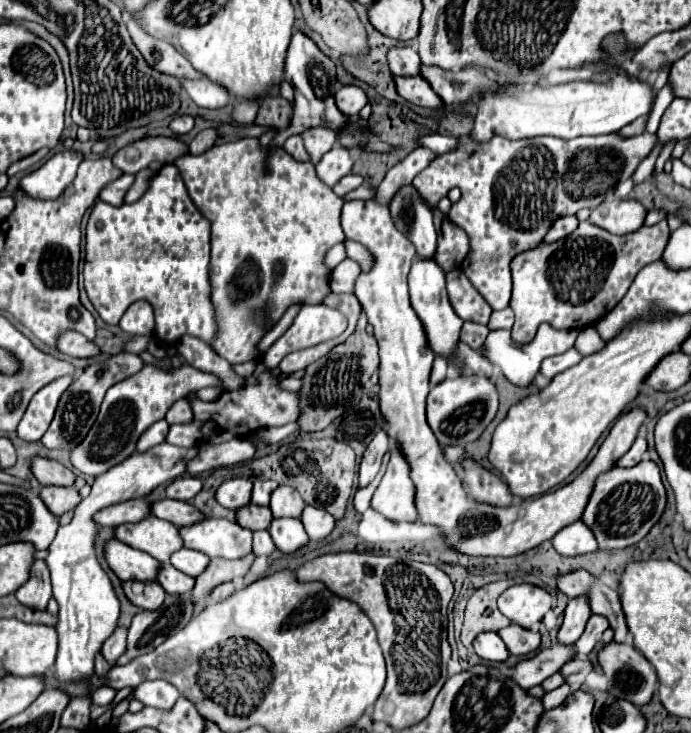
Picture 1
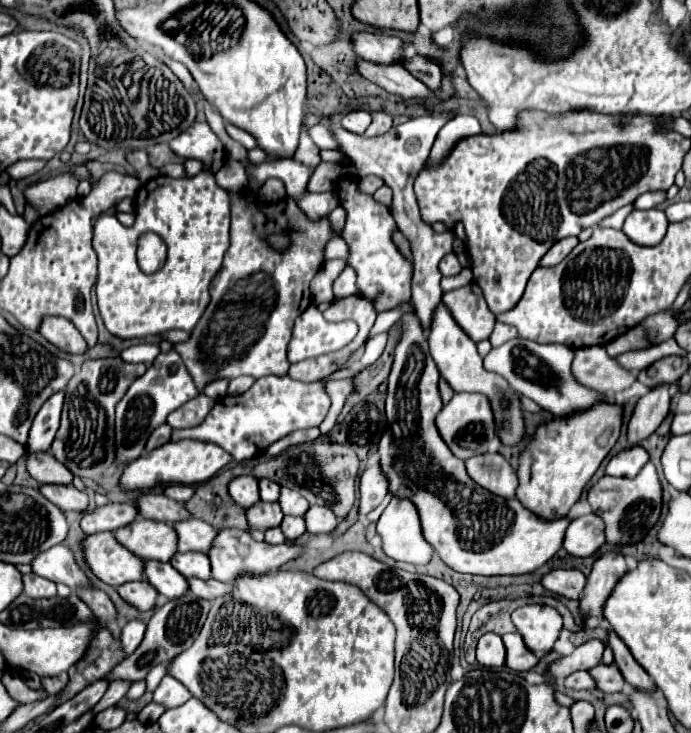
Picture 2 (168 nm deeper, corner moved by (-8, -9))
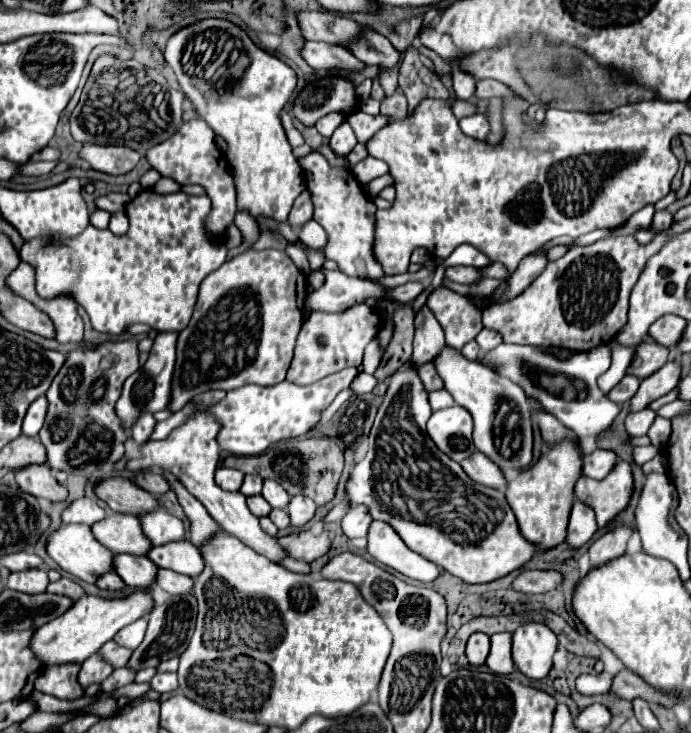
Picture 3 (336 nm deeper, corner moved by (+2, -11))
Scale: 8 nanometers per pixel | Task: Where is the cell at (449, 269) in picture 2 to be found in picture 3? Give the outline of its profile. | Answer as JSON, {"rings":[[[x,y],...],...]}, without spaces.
{"rings":[[[452,266],[446,270],[446,278],[458,284],[474,284],[482,280],[482,274],[472,266]]]}

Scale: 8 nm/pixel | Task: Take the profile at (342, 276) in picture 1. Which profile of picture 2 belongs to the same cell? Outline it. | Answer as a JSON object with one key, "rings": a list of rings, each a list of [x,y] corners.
{"rings":[[[346,266],[344,272],[338,276],[338,280],[334,282],[334,296],[336,298],[342,298],[342,296],[352,296],[356,294],[356,272]]]}

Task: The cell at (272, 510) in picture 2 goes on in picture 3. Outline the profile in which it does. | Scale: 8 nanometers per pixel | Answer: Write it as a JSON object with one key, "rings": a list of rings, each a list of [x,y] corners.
{"rings":[[[258,494],[258,496],[250,496],[248,500],[246,500],[246,504],[248,504],[248,508],[250,508],[250,512],[254,514],[254,516],[268,516],[268,512],[270,512],[270,504]]]}

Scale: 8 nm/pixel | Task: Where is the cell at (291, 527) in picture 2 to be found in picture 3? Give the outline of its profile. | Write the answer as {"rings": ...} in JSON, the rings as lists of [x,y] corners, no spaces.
{"rings":[[[272,508],[268,518],[278,526],[278,528],[288,528],[290,526],[290,518],[288,518],[288,512],[284,508]]]}

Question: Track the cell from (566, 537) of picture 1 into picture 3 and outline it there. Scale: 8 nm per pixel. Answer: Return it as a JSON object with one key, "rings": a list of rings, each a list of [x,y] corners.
{"rings":[[[574,502],[572,504],[572,512],[570,512],[570,524],[568,524],[568,538],[566,542],[574,548],[584,546],[594,532],[598,530],[596,526],[596,518],[594,518],[594,510],[582,502]]]}

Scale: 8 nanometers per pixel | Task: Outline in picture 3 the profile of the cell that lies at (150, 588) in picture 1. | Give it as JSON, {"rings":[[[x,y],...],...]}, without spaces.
{"rings":[[[106,572],[104,576],[100,576],[96,580],[96,586],[102,588],[102,590],[120,590],[120,588],[124,588],[122,578],[116,572]]]}

